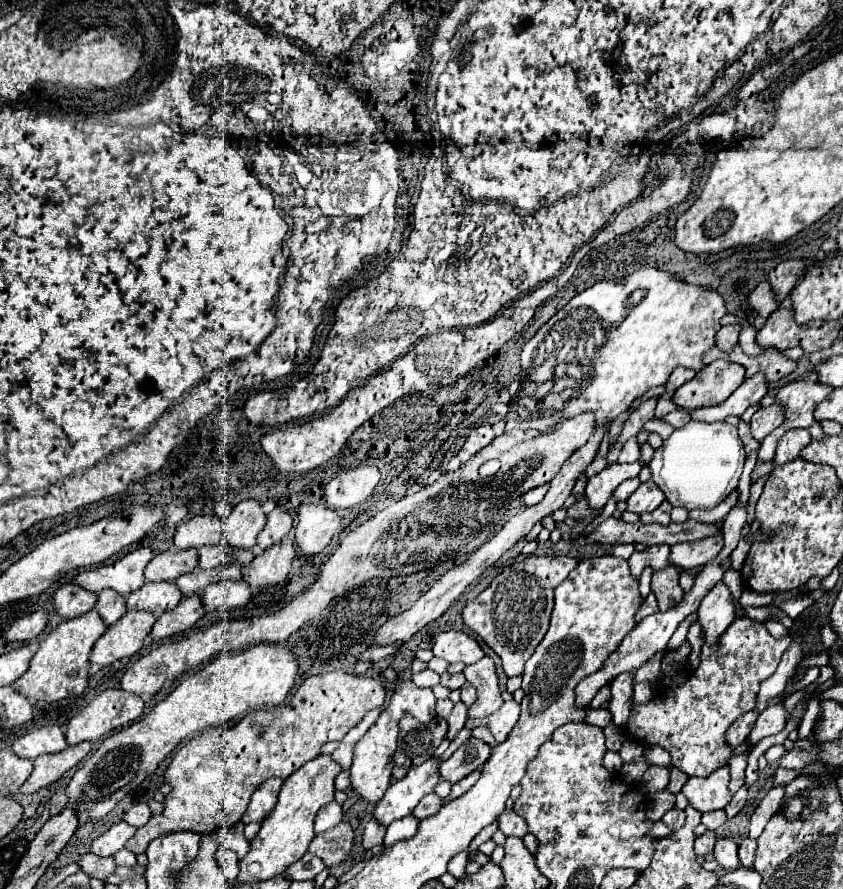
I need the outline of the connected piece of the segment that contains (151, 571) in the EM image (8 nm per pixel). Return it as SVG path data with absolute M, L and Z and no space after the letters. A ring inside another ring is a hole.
M198 549L164 551L156 555L144 569L146 581L176 581L182 573L190 573L198 565Z

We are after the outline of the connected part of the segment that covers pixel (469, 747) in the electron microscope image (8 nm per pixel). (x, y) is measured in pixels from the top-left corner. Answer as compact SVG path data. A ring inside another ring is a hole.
M470 737L464 745L460 745L454 751L454 755L448 761L440 765L440 775L450 783L458 783L462 777L480 769L488 761L490 753L492 749L482 739Z

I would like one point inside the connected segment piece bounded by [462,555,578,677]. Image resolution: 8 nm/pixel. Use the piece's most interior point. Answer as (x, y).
(512, 615)

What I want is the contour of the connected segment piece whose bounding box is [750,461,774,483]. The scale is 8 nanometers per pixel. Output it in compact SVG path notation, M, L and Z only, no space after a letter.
M758 461L758 463L756 463L756 467L754 467L754 471L752 471L752 475L750 475L752 483L756 483L760 477L770 475L770 473L772 473L772 467L774 467L774 461L768 461L768 463Z

